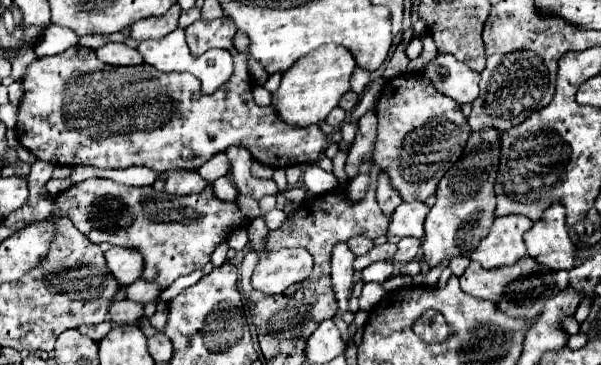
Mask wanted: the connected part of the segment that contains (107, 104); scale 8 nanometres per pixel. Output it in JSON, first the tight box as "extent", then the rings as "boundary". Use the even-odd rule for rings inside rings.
{"extent":[16,18,328,174],"boundary":[[[230,18],[198,20],[185,30],[190,52],[202,54],[210,48],[226,48],[234,56],[234,74],[222,84],[214,94],[204,94],[200,80],[184,72],[162,72],[150,64],[138,66],[110,66],[96,58],[96,52],[84,46],[72,46],[62,54],[46,56],[34,60],[26,70],[26,80],[22,80],[24,98],[18,106],[16,134],[24,148],[28,148],[38,160],[46,160],[54,166],[76,166],[88,164],[98,168],[128,168],[128,166],[148,166],[158,174],[170,168],[196,170],[206,160],[222,154],[230,146],[238,144],[250,150],[252,158],[270,164],[272,168],[288,168],[294,164],[312,164],[328,146],[328,136],[316,126],[298,128],[284,122],[274,106],[258,106],[252,98],[252,82],[248,74],[248,54],[234,48],[232,38],[236,34],[234,22]],[[184,148],[194,152],[192,160],[184,160],[180,154]]]}

